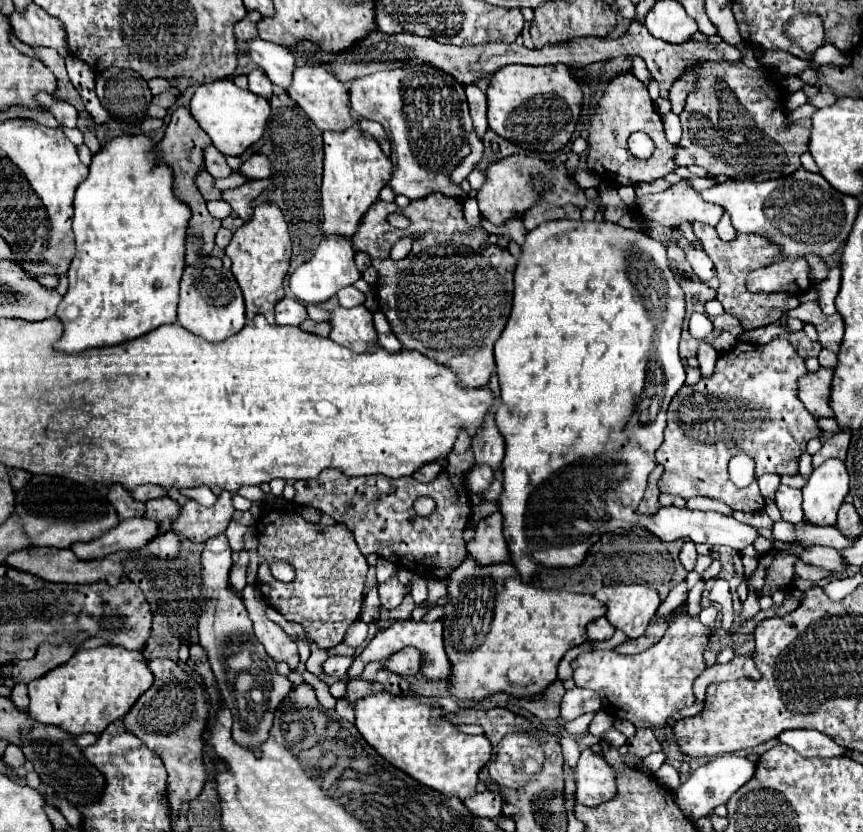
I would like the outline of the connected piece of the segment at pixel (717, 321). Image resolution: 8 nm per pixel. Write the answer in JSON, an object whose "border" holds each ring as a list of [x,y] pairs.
{"border":[[[721,315],[721,317],[709,317],[711,321],[713,321],[713,325],[715,325],[715,335],[719,335],[719,333],[723,333],[723,331],[729,331],[731,335],[739,335],[741,331],[743,331],[743,327],[741,327],[741,323],[735,319],[735,317],[731,317],[731,315]]]}

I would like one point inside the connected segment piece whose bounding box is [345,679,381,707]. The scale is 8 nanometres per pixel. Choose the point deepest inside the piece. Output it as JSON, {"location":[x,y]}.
{"location":[356,688]}

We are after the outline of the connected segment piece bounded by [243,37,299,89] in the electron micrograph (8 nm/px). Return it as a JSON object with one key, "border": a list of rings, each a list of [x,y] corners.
{"border":[[[261,37],[249,39],[245,43],[243,55],[247,55],[255,65],[259,65],[267,73],[267,77],[283,89],[289,87],[293,67],[299,65],[299,61],[293,59],[293,55],[289,53],[287,47],[263,41]]]}

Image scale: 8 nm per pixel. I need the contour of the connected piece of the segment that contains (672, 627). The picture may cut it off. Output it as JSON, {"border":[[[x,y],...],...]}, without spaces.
{"border":[[[681,605],[681,613],[673,615],[665,635],[643,653],[637,653],[637,655],[619,655],[615,651],[585,651],[585,653],[581,653],[573,661],[573,671],[575,671],[573,681],[577,683],[577,687],[599,691],[601,693],[599,695],[601,709],[605,713],[613,715],[615,719],[631,721],[637,729],[665,727],[671,713],[695,703],[695,695],[693,695],[691,685],[693,685],[695,677],[705,669],[703,651],[707,647],[707,641],[709,641],[709,627],[705,627],[699,621],[699,617],[691,617],[687,613],[687,605]]]}

